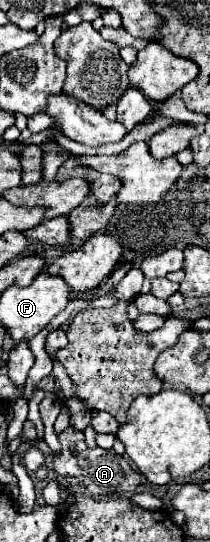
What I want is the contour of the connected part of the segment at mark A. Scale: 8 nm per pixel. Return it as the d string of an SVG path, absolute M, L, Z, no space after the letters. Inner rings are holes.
M67 427L65 431L61 431L57 435L59 443L61 443L61 451L53 455L53 471L67 479L67 477L75 477L77 483L85 489L89 489L89 493L93 497L97 495L121 495L121 493L135 493L137 485L141 483L141 473L131 465L131 461L125 455L115 453L113 449L101 449L101 447L89 447L85 443L85 435L83 431L75 429L75 427Z

